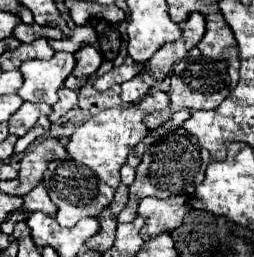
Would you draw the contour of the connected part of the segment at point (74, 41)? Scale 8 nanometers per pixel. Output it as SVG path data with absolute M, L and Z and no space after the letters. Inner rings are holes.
M78 27L68 39L60 39L60 41L50 41L50 47L54 51L68 51L68 53L76 53L78 49L82 49L84 45L92 45L96 43L90 37L90 27Z

